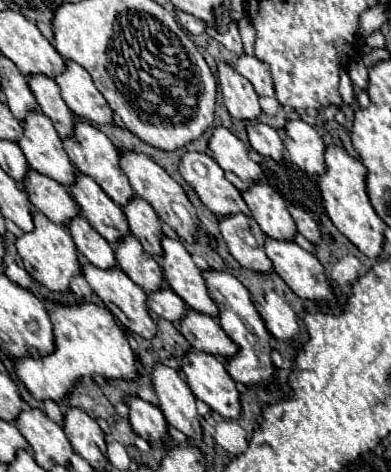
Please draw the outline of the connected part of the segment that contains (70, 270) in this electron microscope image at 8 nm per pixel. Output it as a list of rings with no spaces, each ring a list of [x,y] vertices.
[[[34,212],[34,232],[24,234],[22,238],[16,238],[18,254],[30,272],[32,278],[36,278],[42,286],[46,286],[52,292],[68,292],[70,290],[70,278],[82,274],[82,264],[76,252],[76,244],[72,242],[72,236],[66,226],[58,226],[50,222],[42,212]]]

